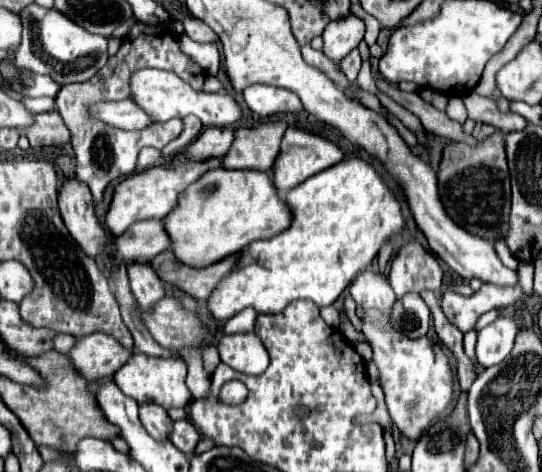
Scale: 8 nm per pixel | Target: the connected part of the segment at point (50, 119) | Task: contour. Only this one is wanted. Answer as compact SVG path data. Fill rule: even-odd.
M48 111L48 113L40 113L34 117L34 125L22 129L20 133L24 133L30 141L32 147L44 147L44 145L64 145L70 141L70 133L68 127L64 125L62 117L58 111Z

